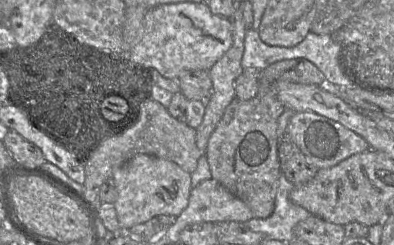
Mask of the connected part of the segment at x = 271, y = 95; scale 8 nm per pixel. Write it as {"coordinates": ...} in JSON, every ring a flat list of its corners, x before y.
{"coordinates":[[306,59,275,62,257,71,258,93,250,100,234,98,209,138,206,157,212,178,241,199,251,210,253,218,272,215,281,174,278,159,278,118,285,106,277,96,277,82,287,81,306,85,320,85,324,75]]}

